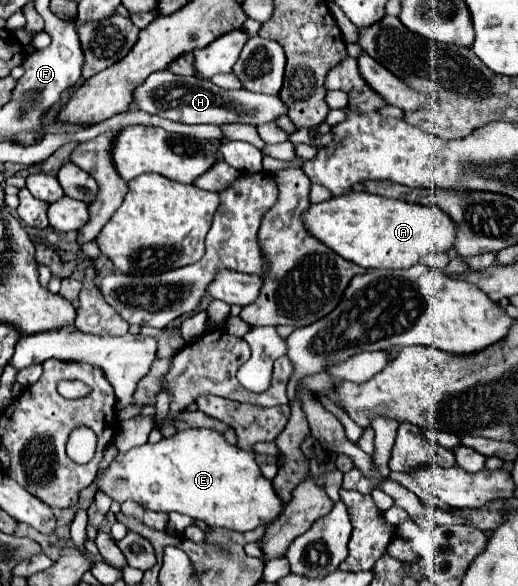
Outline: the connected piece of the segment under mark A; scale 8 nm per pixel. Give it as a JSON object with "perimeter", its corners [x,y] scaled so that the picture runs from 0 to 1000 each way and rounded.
{"perimeter":[[[685,329],[604,346],[589,363],[593,391],[662,442],[705,459],[790,459],[828,432],[875,425],[878,381],[840,350],[801,350],[716,329]]]}

